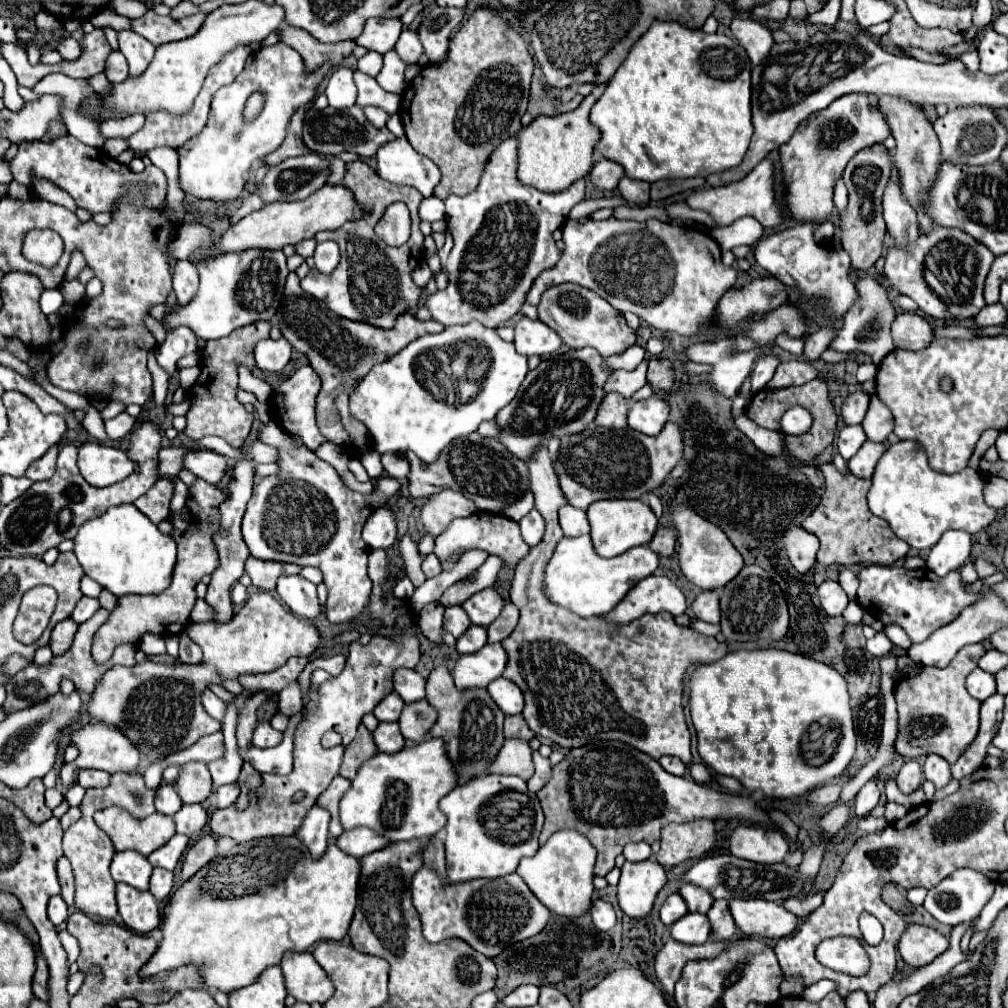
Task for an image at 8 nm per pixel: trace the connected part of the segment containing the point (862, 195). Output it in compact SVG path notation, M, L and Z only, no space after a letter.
M873 144L859 150L843 170L843 182L849 190L849 206L841 216L841 246L851 256L851 268L867 270L883 256L883 242L887 236L887 224L883 220L881 198L891 182L893 162L889 150L883 144Z

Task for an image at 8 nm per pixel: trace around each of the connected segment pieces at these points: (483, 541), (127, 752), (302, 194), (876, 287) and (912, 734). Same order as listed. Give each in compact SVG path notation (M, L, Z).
M475 512L465 518L455 518L445 532L441 532L435 538L435 554L437 556L449 556L457 550L471 550L471 548L481 548L487 550L489 554L499 554L505 564L517 564L525 552L529 552L529 546L523 542L519 534L519 524L509 520L503 514L491 514L491 512Z
M99 722L77 726L71 730L71 744L79 750L79 758L71 763L64 763L61 768L59 779L65 788L72 786L72 776L76 767L105 770L109 774L115 774L115 772L133 774L133 772L137 772L139 750L133 744L129 744L129 740L125 740L125 736L121 732L117 732L117 728L107 728L105 724L99 724Z
M305 154L297 158L289 158L269 170L257 192L263 204L271 202L293 202L305 200L311 192L325 186L327 180L327 162L323 156Z
M861 276L855 280L857 292L859 292L859 300L853 308L849 308L849 312L843 316L843 326L839 330L839 334L831 340L829 348L835 352L866 352L870 354L874 364L881 364L881 360L895 350L893 340L891 340L891 322L895 320L895 308L891 306L887 288L881 286L875 278L871 276Z
M969 644L957 652L947 668L933 668L921 666L917 676L901 676L895 686L893 694L897 700L899 710L899 736L895 748L905 758L915 758L923 754L939 754L949 764L955 764L965 752L979 732L979 708L981 702L969 696L965 688L965 678L977 668L979 658L985 654L985 644Z

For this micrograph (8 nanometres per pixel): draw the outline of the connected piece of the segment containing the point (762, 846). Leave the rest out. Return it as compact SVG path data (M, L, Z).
M739 826L731 834L731 854L759 864L783 862L789 852L785 836L775 828Z

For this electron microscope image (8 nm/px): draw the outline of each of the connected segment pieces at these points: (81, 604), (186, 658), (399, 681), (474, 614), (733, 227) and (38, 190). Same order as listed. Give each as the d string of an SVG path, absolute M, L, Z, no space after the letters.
M83 596L83 598L77 602L77 606L75 606L73 614L71 614L71 620L77 622L77 624L87 622L87 620L97 612L97 610L99 610L99 600Z
M181 634L181 644L179 644L179 660L185 662L185 664L199 664L203 658L201 654L201 648L191 642L185 634Z
M397 670L393 676L393 690L403 698L405 704L425 698L425 678L415 670Z
M491 586L491 588L485 588L485 590L473 594L471 598L467 598L461 606L473 624L489 626L499 616L501 608L505 606L505 600L499 594L499 590L495 586Z
M745 216L741 220L735 220L727 228L713 228L711 236L713 240L717 240L717 244L723 250L731 250L741 244L747 244L747 246L755 244L763 236L763 226L757 218Z
M35 180L35 194L37 194L39 198L47 200L47 202L67 206L71 212L75 212L75 210L77 210L77 206L75 206L73 198L71 198L65 190L57 188L55 184L51 184L51 182L47 182L47 180Z

